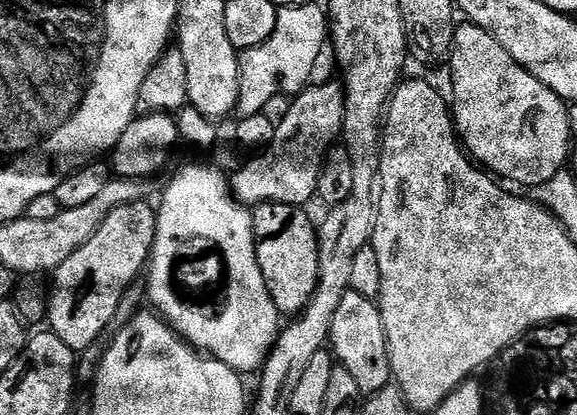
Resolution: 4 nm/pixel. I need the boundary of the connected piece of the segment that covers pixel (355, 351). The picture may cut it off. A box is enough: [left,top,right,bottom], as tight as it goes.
[328,290,393,396]

